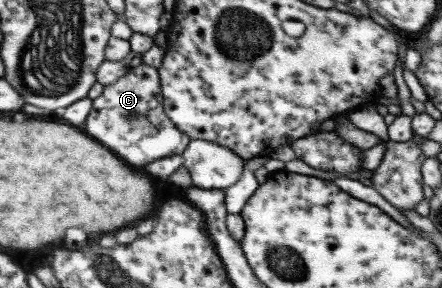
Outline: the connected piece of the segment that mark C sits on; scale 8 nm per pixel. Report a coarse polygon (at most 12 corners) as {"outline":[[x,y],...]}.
{"outline":[[143,62],[103,85],[83,125],[129,165],[190,143]]}

